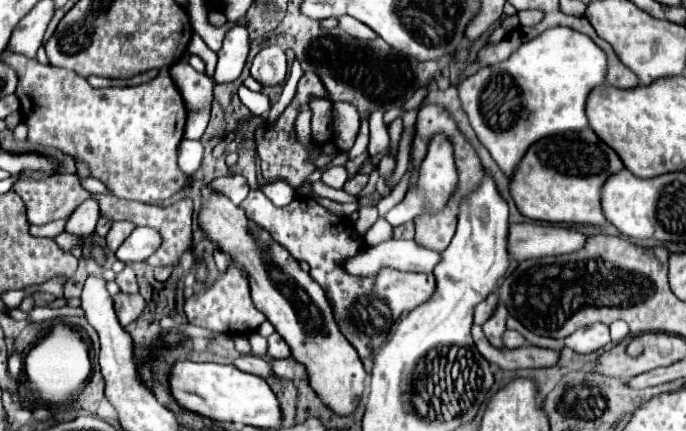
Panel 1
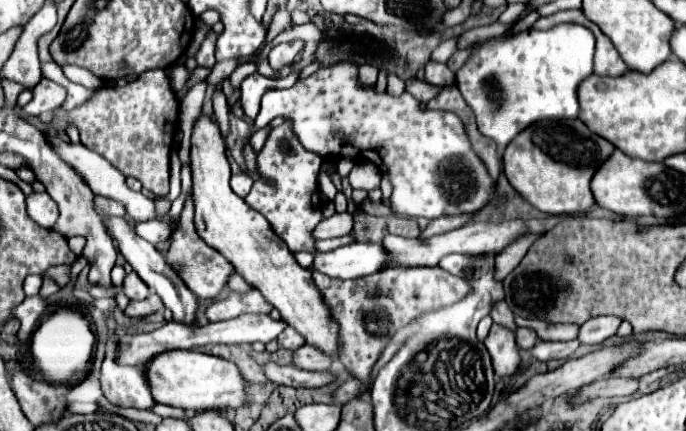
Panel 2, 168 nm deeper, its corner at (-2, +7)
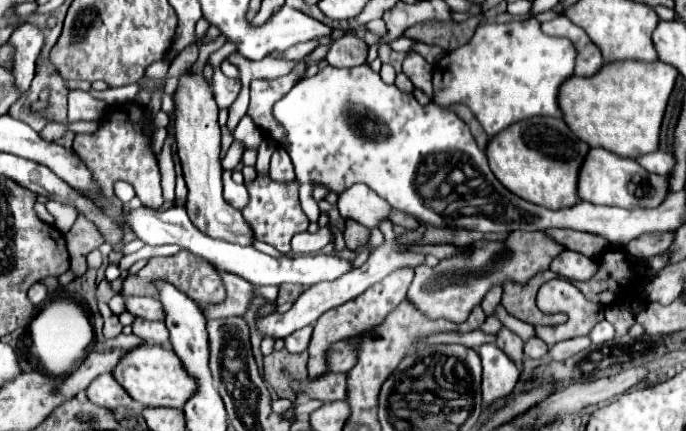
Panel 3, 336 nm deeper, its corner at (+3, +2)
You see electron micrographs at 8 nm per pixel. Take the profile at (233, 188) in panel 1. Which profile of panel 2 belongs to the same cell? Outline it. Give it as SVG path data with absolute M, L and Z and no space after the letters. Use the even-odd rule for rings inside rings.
M244 173L232 175L232 179L230 179L230 187L232 187L232 191L234 191L238 197L242 197L242 199L244 199L244 197L250 193L252 179L250 179L250 177L246 177Z

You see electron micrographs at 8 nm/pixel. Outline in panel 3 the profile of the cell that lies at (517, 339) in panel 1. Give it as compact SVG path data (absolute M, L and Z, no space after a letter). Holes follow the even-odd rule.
M529 338L527 342L525 342L525 356L529 356L529 358L543 358L545 354L547 354L547 344L543 344L539 338Z

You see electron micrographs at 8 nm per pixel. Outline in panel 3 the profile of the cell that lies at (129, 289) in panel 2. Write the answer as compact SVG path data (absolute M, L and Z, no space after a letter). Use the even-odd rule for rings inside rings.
M127 296L125 306L127 306L127 312L131 312L133 316L139 316L145 320L163 320L163 310L159 302L151 296Z

